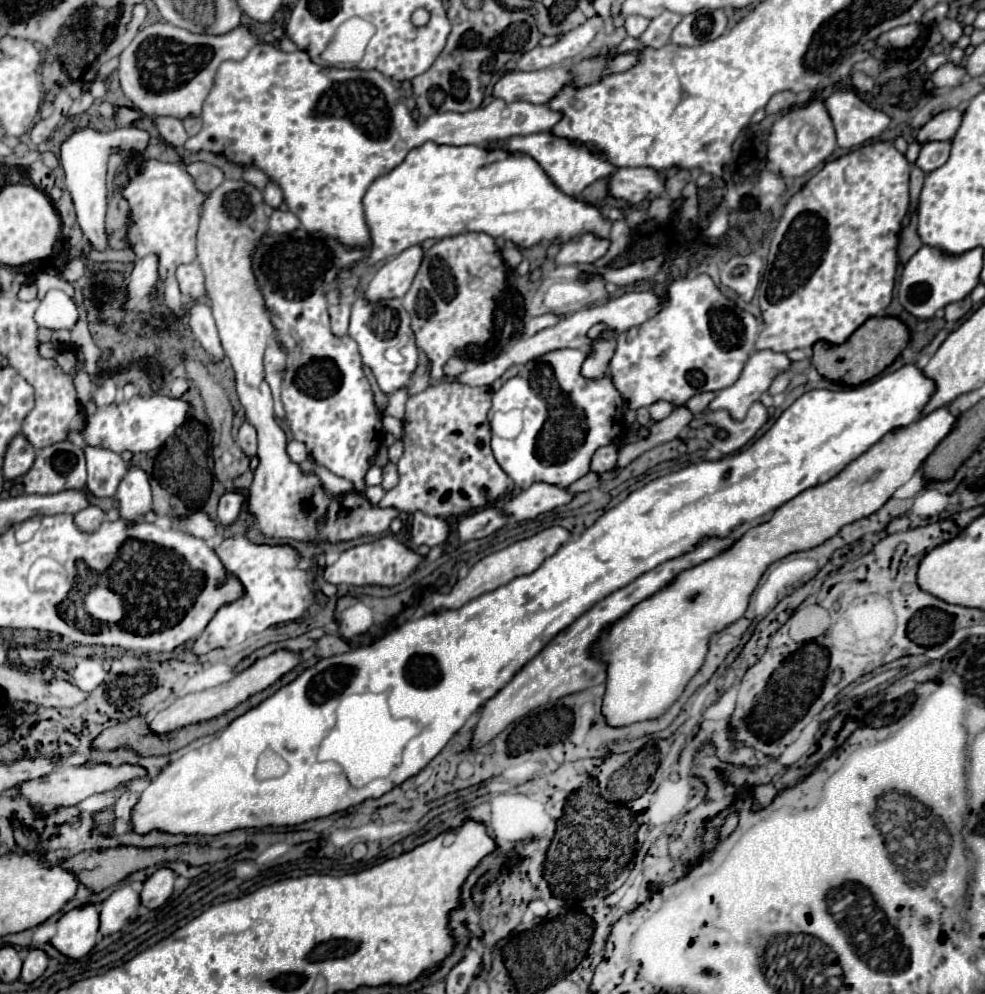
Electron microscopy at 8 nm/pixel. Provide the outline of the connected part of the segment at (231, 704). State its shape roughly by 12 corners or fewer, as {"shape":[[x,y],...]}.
{"shape":[[288,650],[270,654],[228,686],[188,694],[158,712],[158,734],[236,708],[298,664]]}

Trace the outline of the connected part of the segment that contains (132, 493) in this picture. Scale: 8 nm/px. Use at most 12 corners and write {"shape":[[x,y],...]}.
{"shape":[[130,464],[116,498],[122,518],[152,508],[148,472]]}

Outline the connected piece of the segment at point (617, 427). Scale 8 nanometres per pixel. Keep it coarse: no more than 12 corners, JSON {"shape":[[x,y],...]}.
{"shape":[[552,350],[494,392],[492,452],[516,486],[566,488],[622,434],[610,376]]}

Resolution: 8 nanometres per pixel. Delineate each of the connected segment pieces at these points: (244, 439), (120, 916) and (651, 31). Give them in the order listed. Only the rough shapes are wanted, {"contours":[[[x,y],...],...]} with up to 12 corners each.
{"contours":[[[244,422],[238,444],[248,456],[256,454],[256,428]],[[136,884],[100,904],[100,932],[118,932],[140,908]],[[668,10],[650,22],[640,44],[662,48],[680,20]]]}

